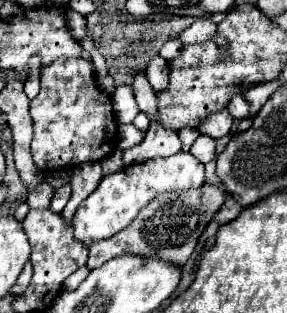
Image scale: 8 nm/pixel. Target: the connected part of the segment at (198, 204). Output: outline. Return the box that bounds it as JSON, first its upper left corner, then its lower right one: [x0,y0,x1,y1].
[88,183,228,269]

